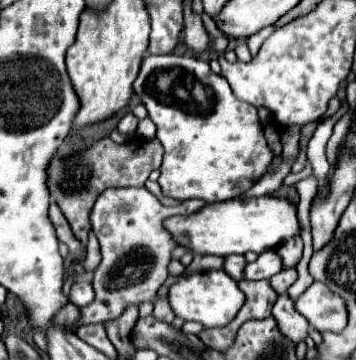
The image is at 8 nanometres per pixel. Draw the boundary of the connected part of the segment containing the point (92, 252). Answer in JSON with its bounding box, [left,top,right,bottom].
[83,234,101,272]

